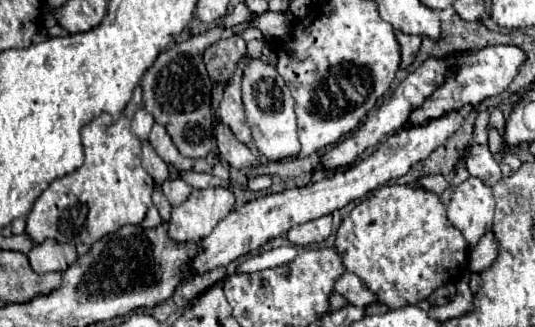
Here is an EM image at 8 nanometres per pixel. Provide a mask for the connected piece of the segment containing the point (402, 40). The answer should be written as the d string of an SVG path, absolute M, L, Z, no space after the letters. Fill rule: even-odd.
M396 31L396 41L398 41L400 53L402 53L400 67L406 69L406 67L414 61L414 57L416 57L416 53L418 53L418 49L420 49L422 37L414 37L414 35L406 35L406 33L402 33L402 31Z

